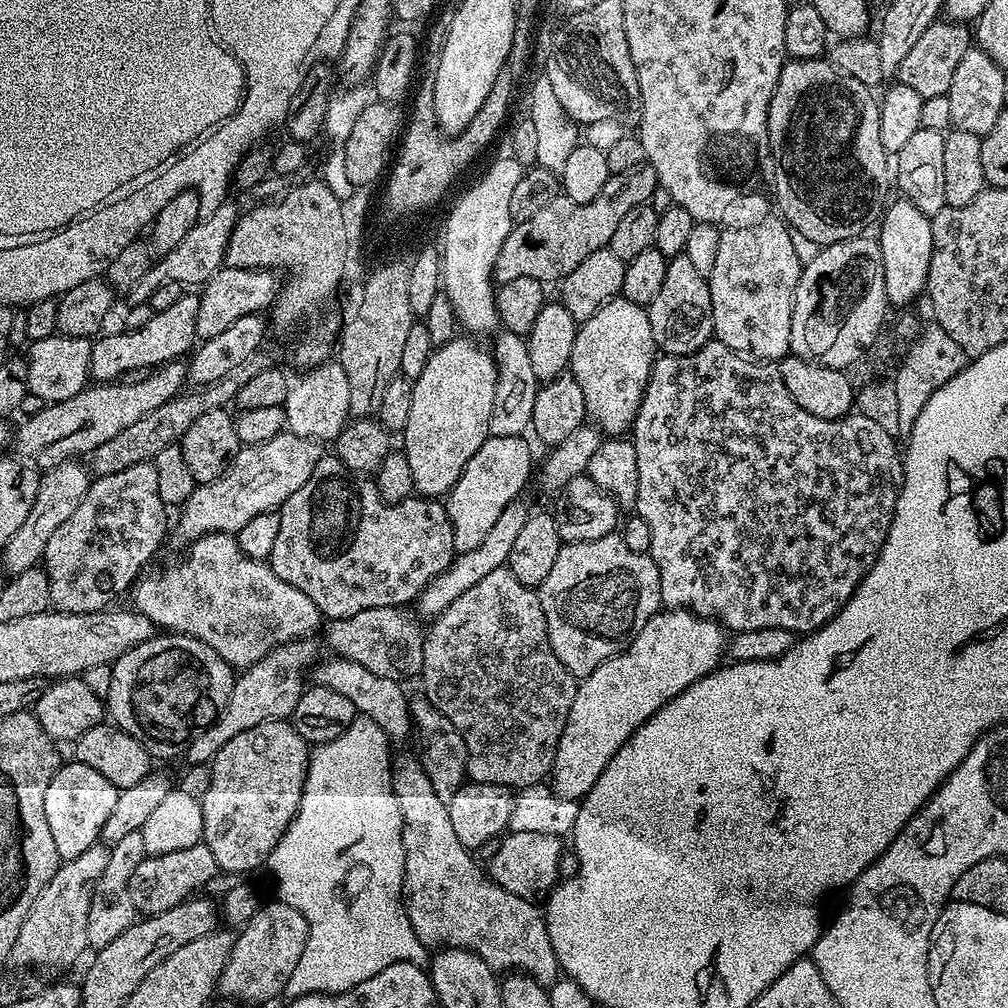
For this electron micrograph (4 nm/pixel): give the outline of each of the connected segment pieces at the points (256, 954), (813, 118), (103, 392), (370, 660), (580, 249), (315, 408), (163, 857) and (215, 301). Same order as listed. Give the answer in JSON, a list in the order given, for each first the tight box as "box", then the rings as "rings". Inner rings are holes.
[{"box":[219,898,308,1004],"rings":[[[279,898],[273,904],[261,903],[260,909],[250,918],[250,922],[235,933],[236,942],[230,952],[230,958],[220,975],[219,995],[228,1000],[241,1000],[244,1004],[264,1004],[283,993],[290,982],[290,974],[294,974],[294,966],[298,966],[298,958],[302,958],[302,950],[306,950],[308,923],[306,918],[294,906],[286,906]]]},{"box":[768,59,890,246],"rings":[[[789,59],[785,63],[782,74],[778,78],[778,86],[770,98],[768,107],[768,148],[772,152],[772,160],[776,163],[776,169],[772,172],[772,192],[776,195],[776,204],[780,207],[779,215],[789,229],[806,238],[818,242],[822,246],[837,244],[843,240],[849,240],[855,236],[863,236],[869,231],[868,227],[875,225],[884,214],[884,209],[889,203],[888,184],[890,188],[890,153],[882,146],[882,140],[878,134],[878,118],[880,117],[880,105],[873,89],[867,88],[858,78],[850,78],[839,72],[835,66],[827,60],[794,60]]]},{"box":[15,359,188,470],"rings":[[[179,359],[157,367],[141,383],[124,385],[119,382],[96,382],[85,386],[81,392],[74,394],[74,398],[66,398],[57,404],[46,404],[40,413],[27,417],[17,432],[15,429],[15,451],[41,470],[65,464],[67,460],[87,457],[98,446],[102,446],[102,442],[114,438],[114,434],[146,418],[150,410],[158,410],[158,406],[181,395],[188,383],[188,365]]]},{"box":[326,607,424,681],"rings":[[[375,607],[359,611],[358,614],[327,623],[326,640],[332,652],[365,666],[366,670],[382,678],[407,681],[406,678],[419,675],[424,649],[423,627],[403,607]]]},{"box":[492,166,658,285],"rings":[[[641,166],[629,172],[614,172],[609,175],[606,186],[590,202],[574,202],[559,194],[542,206],[539,212],[516,224],[502,242],[498,258],[494,262],[492,279],[497,285],[514,282],[514,278],[534,278],[541,282],[563,282],[570,270],[578,267],[594,250],[609,247],[614,238],[614,229],[622,218],[634,210],[634,206],[649,203],[658,192],[656,171],[650,166]]]},{"box":[283,360,351,442],"rings":[[[329,360],[316,368],[305,371],[297,383],[289,387],[287,398],[283,402],[286,410],[287,431],[296,437],[317,442],[335,441],[351,417],[350,386],[346,372],[339,361]]]},{"box":[130,842,219,917],"rings":[[[203,842],[186,846],[186,850],[174,850],[170,854],[147,855],[139,866],[134,866],[134,874],[130,878],[130,899],[134,901],[141,917],[166,914],[166,910],[174,910],[174,906],[183,900],[193,899],[199,893],[196,892],[199,888],[200,891],[207,889],[210,878],[219,872],[214,853]]]},{"box":[196,266,282,341],"rings":[[[223,266],[199,289],[198,324],[196,335],[201,341],[214,338],[214,334],[222,334],[238,318],[246,318],[271,309],[276,303],[277,295],[282,287],[276,281],[277,273],[262,268],[229,268]]]}]

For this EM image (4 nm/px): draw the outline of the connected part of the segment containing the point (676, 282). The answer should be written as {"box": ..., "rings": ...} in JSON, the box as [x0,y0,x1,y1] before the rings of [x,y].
{"box":[646,254,713,356],"rings":[[[683,254],[669,259],[666,266],[666,279],[663,280],[658,295],[654,297],[654,302],[650,302],[646,307],[650,318],[650,330],[654,334],[654,342],[661,353],[670,356],[690,354],[691,352],[697,352],[702,345],[713,339],[712,303],[710,302],[708,278],[698,274],[698,269],[690,263],[690,258],[686,258]]]}

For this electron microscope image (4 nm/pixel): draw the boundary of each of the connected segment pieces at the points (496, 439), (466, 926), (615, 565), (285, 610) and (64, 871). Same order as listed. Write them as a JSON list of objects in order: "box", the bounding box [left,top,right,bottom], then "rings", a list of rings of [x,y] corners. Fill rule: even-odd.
[{"box":[446,435,533,553],"rings":[[[489,435],[488,440],[478,446],[478,454],[466,462],[466,470],[462,470],[458,482],[454,482],[448,491],[446,507],[454,530],[457,553],[474,550],[474,546],[490,534],[502,510],[506,510],[509,502],[521,495],[520,491],[527,486],[531,476],[533,479],[532,448],[526,441],[524,436]]]},{"box":[392,755,560,986],"rings":[[[415,755],[395,757],[392,766],[392,785],[398,798],[398,806],[402,810],[402,846],[404,847],[404,909],[410,918],[410,926],[414,926],[414,934],[429,950],[441,948],[464,948],[473,952],[482,962],[486,962],[497,973],[508,974],[522,972],[532,976],[545,986],[558,978],[560,964],[554,954],[554,946],[550,946],[550,934],[546,934],[544,913],[533,901],[522,898],[518,894],[510,894],[502,886],[498,886],[483,867],[476,865],[473,853],[462,842],[458,842],[458,834],[454,834],[454,826],[450,823],[448,805],[434,794],[426,770]]]},{"box":[538,534,662,678],"rings":[[[620,534],[594,538],[594,542],[561,543],[558,559],[554,561],[550,574],[546,574],[546,582],[540,584],[538,595],[550,646],[558,662],[562,662],[562,666],[577,678],[588,676],[602,661],[623,652],[642,626],[646,626],[646,622],[650,622],[650,618],[662,608],[658,566],[649,553],[630,550]]]},{"box":[130,532,322,670],"rings":[[[211,532],[209,536],[200,536],[187,545],[188,553],[177,564],[172,564],[162,572],[149,571],[141,575],[131,589],[130,597],[135,611],[140,612],[157,629],[167,630],[172,634],[193,636],[195,640],[206,642],[234,670],[245,670],[263,658],[272,648],[293,640],[311,637],[310,634],[322,617],[318,606],[294,590],[290,582],[282,582],[274,574],[271,563],[254,560],[242,554],[235,535],[227,532]]]},{"box":[9,843,110,970],"rings":[[[99,843],[92,846],[78,858],[63,861],[54,878],[43,888],[35,899],[30,914],[19,930],[18,938],[11,948],[9,961],[22,968],[54,968],[60,970],[76,963],[87,951],[86,925],[90,904],[99,878],[106,870],[110,848]]]}]

